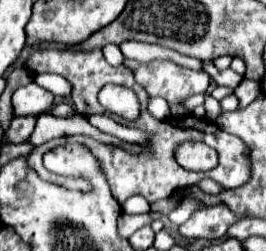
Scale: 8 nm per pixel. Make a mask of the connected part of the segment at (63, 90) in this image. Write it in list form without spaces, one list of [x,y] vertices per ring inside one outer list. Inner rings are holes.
[[[52,73],[34,75],[32,81],[34,81],[36,85],[40,85],[42,89],[50,91],[52,95],[60,95],[60,97],[68,97],[68,95],[70,95],[70,89],[72,89],[70,83],[68,83],[64,77],[60,77],[60,75],[52,75]]]

